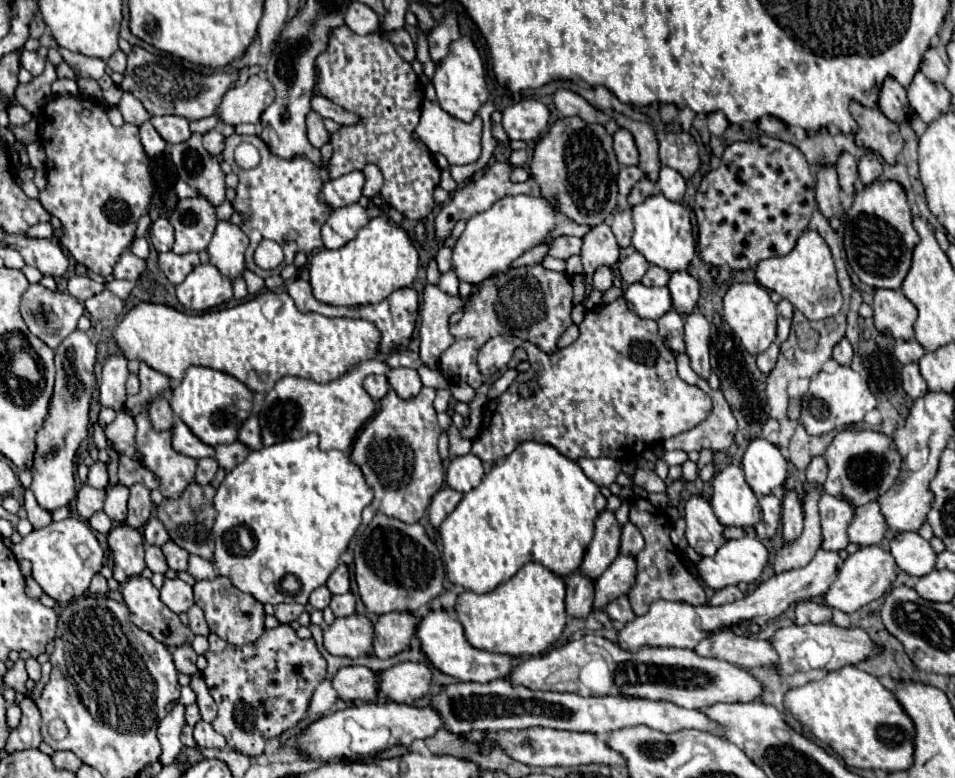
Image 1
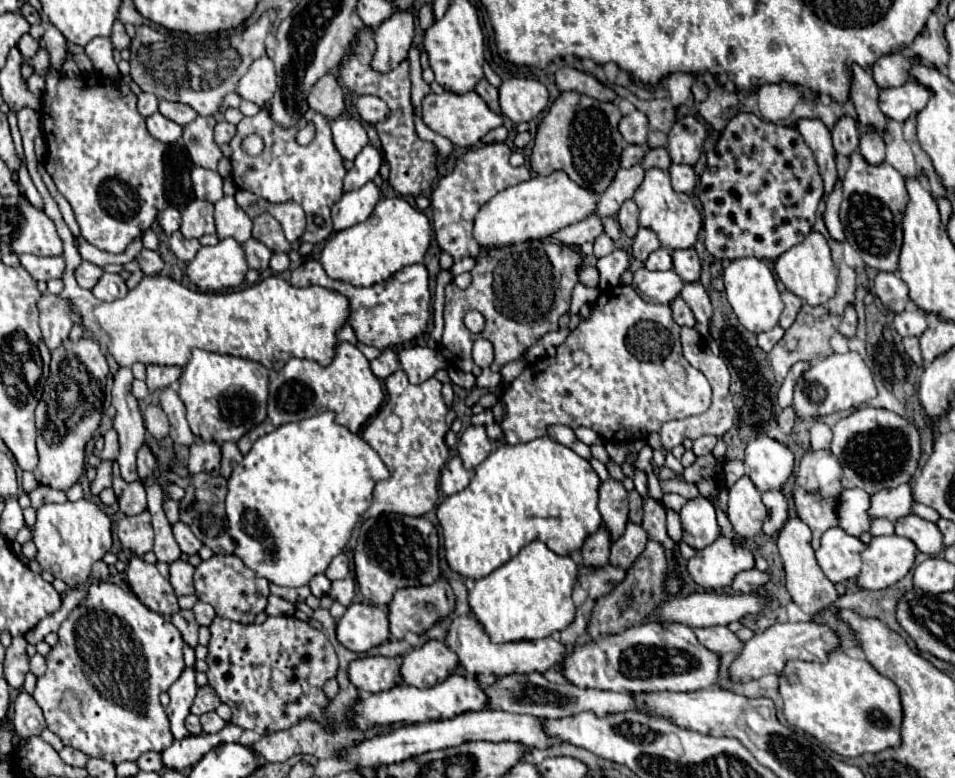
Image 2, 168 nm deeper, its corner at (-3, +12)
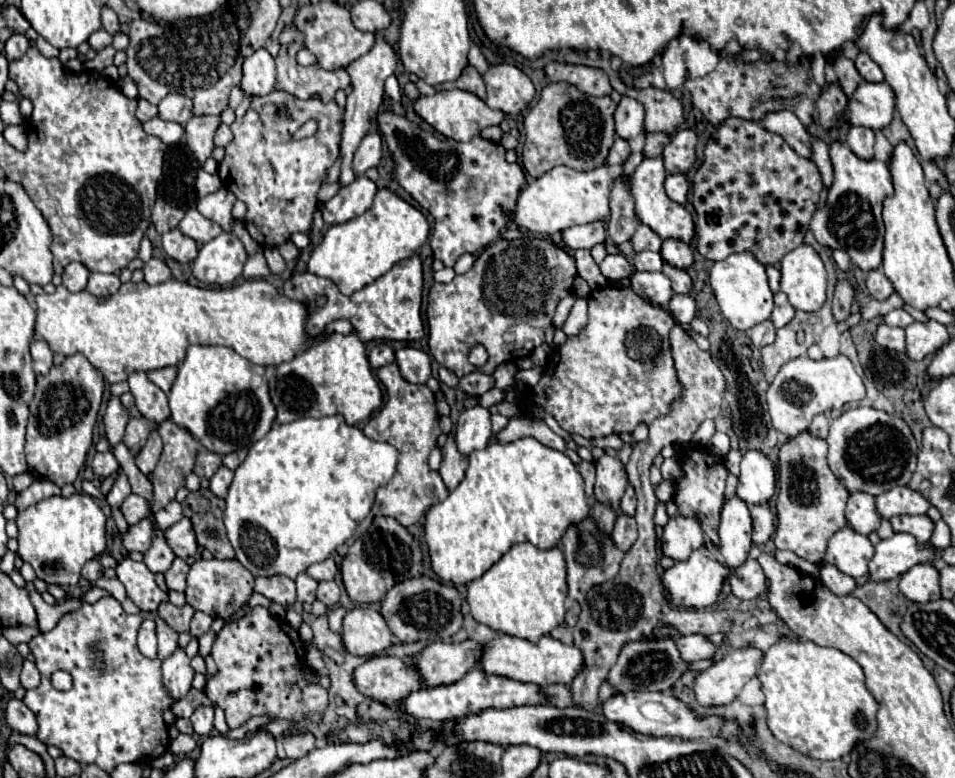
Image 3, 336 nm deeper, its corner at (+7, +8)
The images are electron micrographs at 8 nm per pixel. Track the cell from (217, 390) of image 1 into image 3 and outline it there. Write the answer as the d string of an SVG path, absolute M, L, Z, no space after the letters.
M195 344L189 346L185 360L169 394L171 418L189 430L209 452L231 454L263 438L275 420L275 406L269 398L265 366L253 364L233 348Z

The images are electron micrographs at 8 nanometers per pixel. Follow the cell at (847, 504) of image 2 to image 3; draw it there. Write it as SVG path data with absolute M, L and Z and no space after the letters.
M853 492L847 502L847 522L859 534L871 534L881 524L881 514L877 514L875 498L865 492Z

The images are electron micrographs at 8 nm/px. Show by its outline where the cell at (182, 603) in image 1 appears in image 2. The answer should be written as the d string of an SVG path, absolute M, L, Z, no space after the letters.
M177 560L169 566L169 582L175 588L177 596L187 596L187 594L195 592L193 572L195 572L195 568L185 560Z

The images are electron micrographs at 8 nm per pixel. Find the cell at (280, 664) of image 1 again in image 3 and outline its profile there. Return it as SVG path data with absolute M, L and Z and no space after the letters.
M255 606L241 620L223 626L215 638L211 656L219 672L215 678L207 678L205 692L213 704L223 708L229 728L239 728L249 718L261 714L271 714L275 720L291 718L295 722L301 722L305 718L321 720L321 714L327 706L327 690L311 682L313 670L305 664L305 644L301 642L299 632L295 628L291 628L283 620L277 620L265 606Z

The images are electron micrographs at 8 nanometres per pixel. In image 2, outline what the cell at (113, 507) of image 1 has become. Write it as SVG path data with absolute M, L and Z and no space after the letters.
M131 482L125 486L123 494L119 496L119 508L127 516L139 514L147 510L147 498L145 498L145 488L141 482Z

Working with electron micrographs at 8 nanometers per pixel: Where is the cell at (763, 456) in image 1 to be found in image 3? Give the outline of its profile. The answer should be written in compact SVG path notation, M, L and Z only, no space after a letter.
M749 450L741 460L737 496L747 504L767 504L775 494L775 470L771 460L757 450Z

